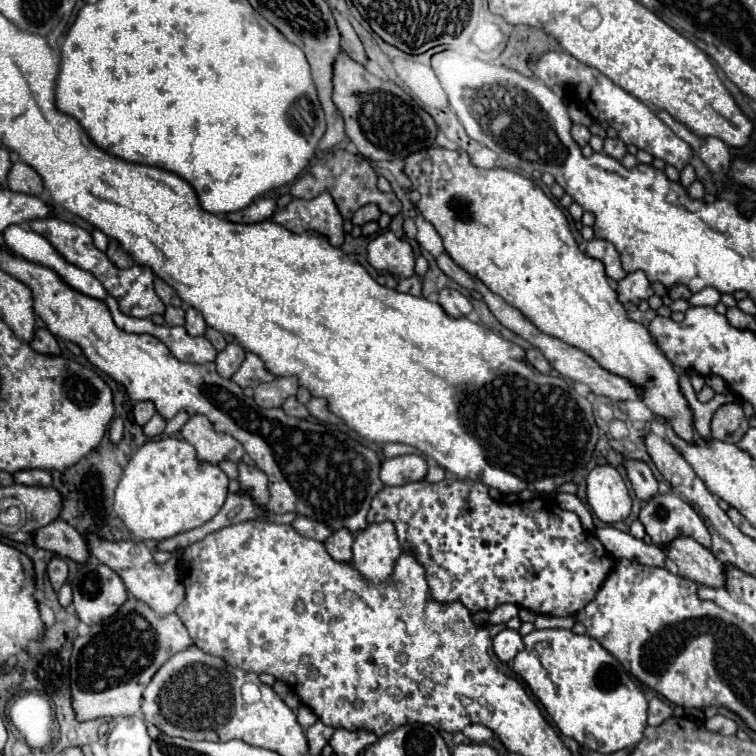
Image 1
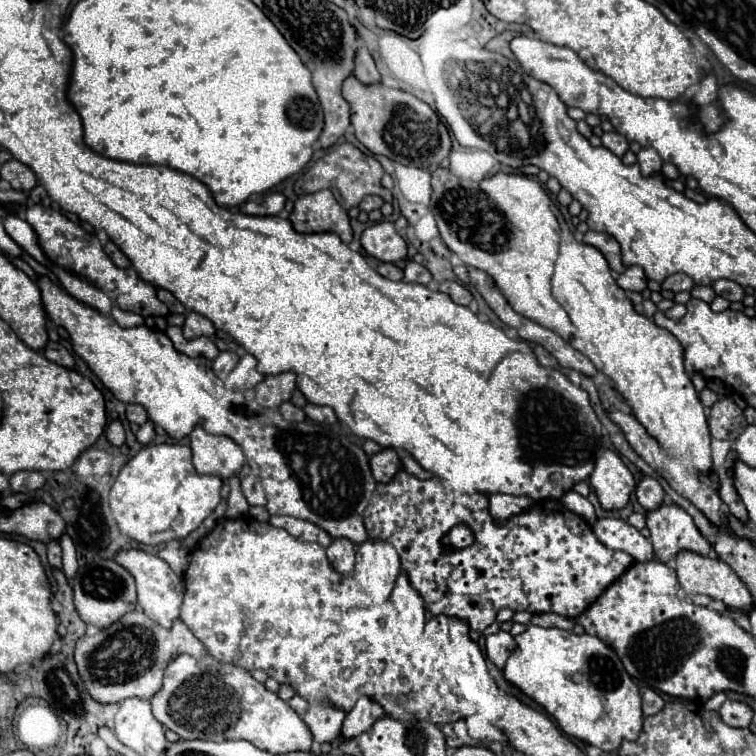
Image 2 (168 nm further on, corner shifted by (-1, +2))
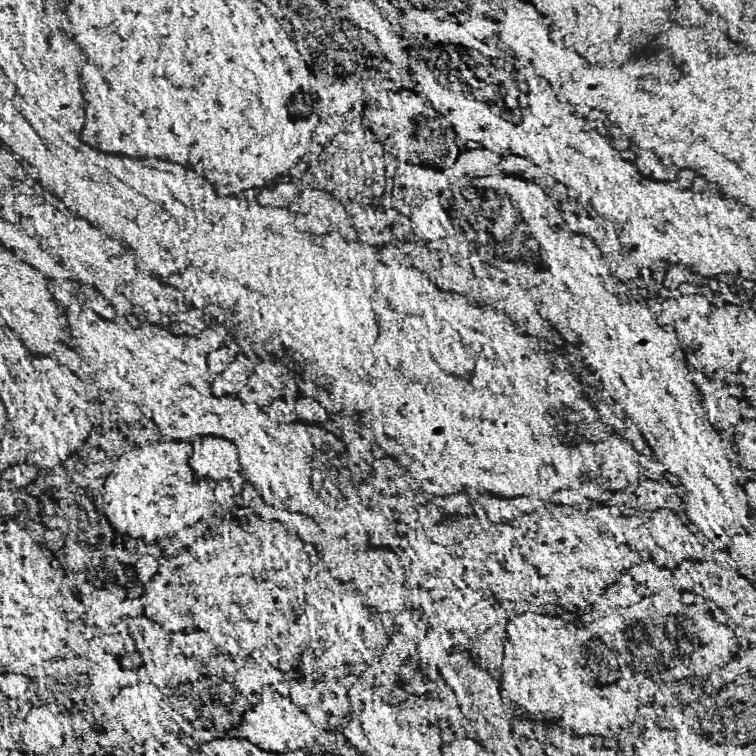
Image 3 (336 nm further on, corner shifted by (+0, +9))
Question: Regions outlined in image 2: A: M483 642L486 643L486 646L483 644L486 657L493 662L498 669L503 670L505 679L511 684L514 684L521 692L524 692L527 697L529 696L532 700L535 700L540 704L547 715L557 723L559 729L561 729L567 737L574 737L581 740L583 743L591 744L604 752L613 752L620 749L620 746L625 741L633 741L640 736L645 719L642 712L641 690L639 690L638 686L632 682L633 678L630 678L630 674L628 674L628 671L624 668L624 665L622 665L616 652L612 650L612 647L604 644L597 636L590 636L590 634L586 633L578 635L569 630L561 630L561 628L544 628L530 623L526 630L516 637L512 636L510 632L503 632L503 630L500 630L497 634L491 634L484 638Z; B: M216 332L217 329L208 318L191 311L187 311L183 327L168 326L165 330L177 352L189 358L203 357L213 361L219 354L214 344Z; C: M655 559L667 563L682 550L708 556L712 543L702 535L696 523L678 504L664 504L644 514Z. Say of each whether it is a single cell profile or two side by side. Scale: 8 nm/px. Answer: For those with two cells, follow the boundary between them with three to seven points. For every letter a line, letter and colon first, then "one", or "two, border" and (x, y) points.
A: two, border (515, 637), (515, 648), (509, 654), (502, 669)
B: two, border (183, 327), (182, 334), (187, 339), (199, 335), (213, 339)
C: one

